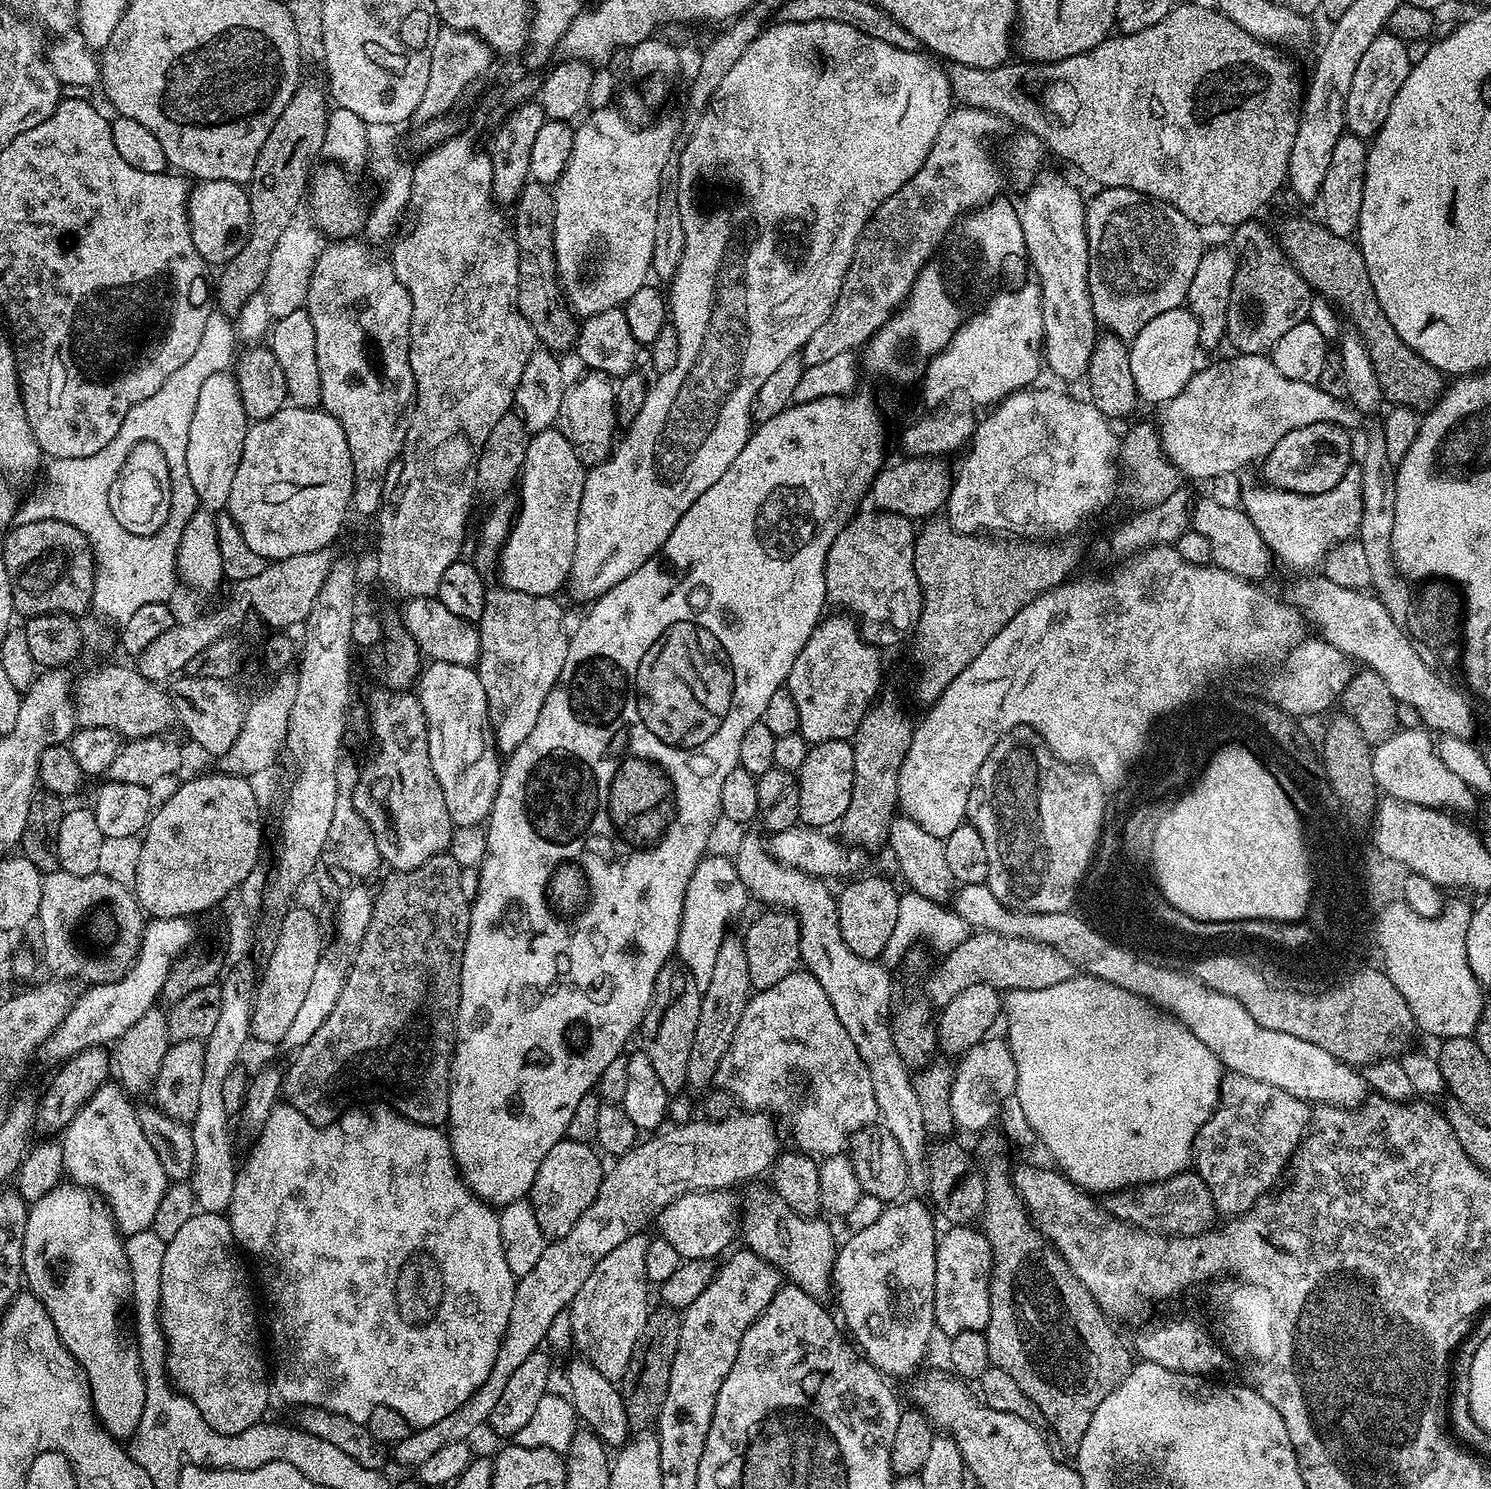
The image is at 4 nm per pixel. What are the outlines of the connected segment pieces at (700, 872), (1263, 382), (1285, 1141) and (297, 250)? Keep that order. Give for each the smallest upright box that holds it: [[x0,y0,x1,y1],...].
[[676,855,750,990],[1158,353,1364,480],[1190,1071,1312,1218],[261,202,326,320]]

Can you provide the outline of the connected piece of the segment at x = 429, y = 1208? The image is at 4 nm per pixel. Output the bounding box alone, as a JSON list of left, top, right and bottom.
[226,1102,517,1429]

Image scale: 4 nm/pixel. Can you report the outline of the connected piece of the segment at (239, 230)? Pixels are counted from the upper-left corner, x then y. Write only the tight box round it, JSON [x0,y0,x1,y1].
[187,180,251,265]

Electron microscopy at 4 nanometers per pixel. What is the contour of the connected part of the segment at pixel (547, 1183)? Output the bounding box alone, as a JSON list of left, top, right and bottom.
[530,1138,606,1237]

